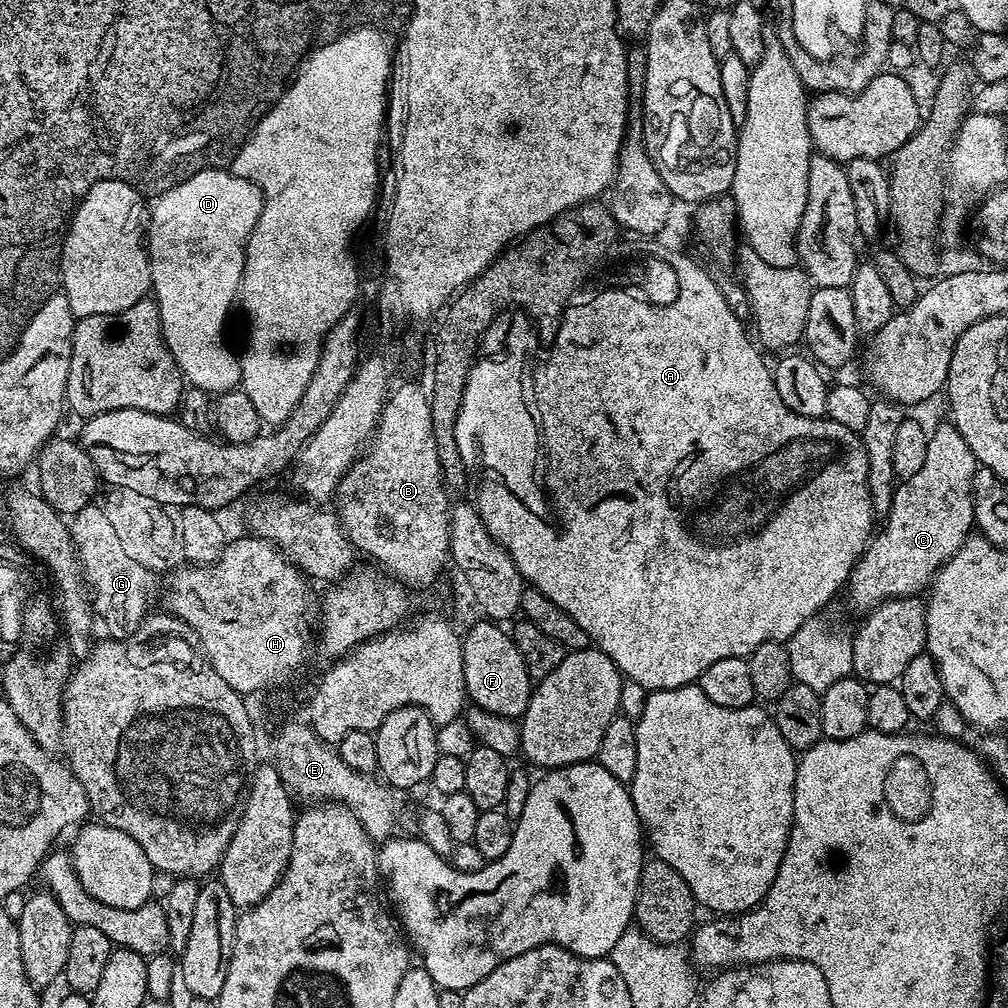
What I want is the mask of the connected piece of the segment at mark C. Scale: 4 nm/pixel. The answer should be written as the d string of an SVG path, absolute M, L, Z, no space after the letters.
M951 422L940 424L936 428L936 433L933 431L928 437L928 445L926 446L926 459L922 462L922 470L918 470L918 474L914 474L909 480L897 483L892 494L892 504L886 510L888 521L884 524L884 529L877 531L873 535L869 545L860 555L860 561L856 563L855 568L852 569L852 575L849 576L846 585L846 593L852 599L854 607L860 611L860 614L867 614L872 609L877 608L882 602L887 600L902 600L906 596L919 597L931 585L932 579L936 576L936 571L944 565L955 552L961 548L964 541L968 539L970 533L974 528L974 521L972 518L972 479L976 473L978 465L976 462L976 455L970 450L970 446L966 446L966 438L962 438L962 434L958 434L956 425Z

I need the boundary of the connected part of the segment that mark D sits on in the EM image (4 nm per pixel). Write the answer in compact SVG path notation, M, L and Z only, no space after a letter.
M201 168L178 186L155 197L153 204L156 205L150 208L146 247L152 271L151 295L160 308L164 343L191 387L209 394L231 392L240 384L240 356L232 353L224 341L224 323L228 320L232 303L237 303L240 294L248 237L264 209L262 190L252 180L238 178L230 170Z

